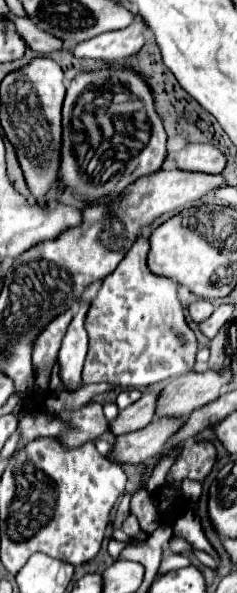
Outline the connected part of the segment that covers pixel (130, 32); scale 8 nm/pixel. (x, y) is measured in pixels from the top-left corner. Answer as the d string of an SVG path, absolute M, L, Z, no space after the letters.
M135 16L135 22L125 30L107 32L93 40L81 42L73 48L67 48L67 46L63 48L69 50L75 58L103 60L105 64L117 66L127 62L131 56L135 56L143 48L143 42L145 42L143 32L145 32L145 24L141 22L139 16Z

